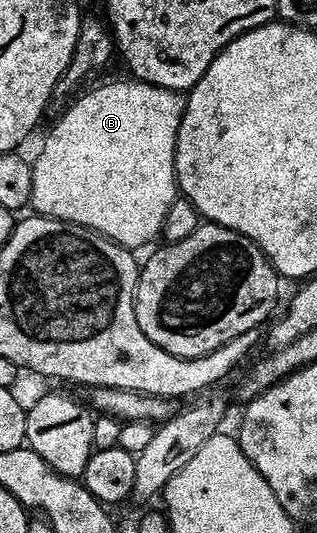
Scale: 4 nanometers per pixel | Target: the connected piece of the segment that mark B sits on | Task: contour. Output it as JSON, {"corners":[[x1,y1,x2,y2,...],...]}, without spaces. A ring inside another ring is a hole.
{"corners":[[126,80,127,82,107,82,104,86,99,86,96,90,91,90,88,94,80,93,68,105,62,114,58,115,55,127,47,134,47,139,43,142,43,151,39,154,39,159,34,159,31,171,33,172,33,188,31,189,30,209,37,214,44,214,46,218,56,218,62,222,72,222,78,226,84,226,90,230,96,230,98,234,103,234,109,240,128,248,143,246,146,242,151,242,154,238,160,237,163,225,165,224,165,212,169,212,169,204,177,196,177,183,175,180,175,141,179,125,183,119,183,110,187,106,187,99,180,91,166,90,160,86,154,86,148,82,138,80]]}

